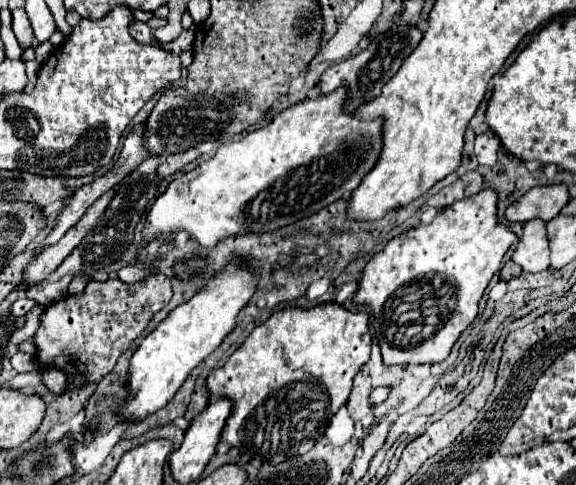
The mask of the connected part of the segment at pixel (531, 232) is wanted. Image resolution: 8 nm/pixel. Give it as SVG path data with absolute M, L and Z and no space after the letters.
M530 219L524 223L524 235L512 255L512 261L518 263L528 273L550 269L550 245L546 241L546 221Z

